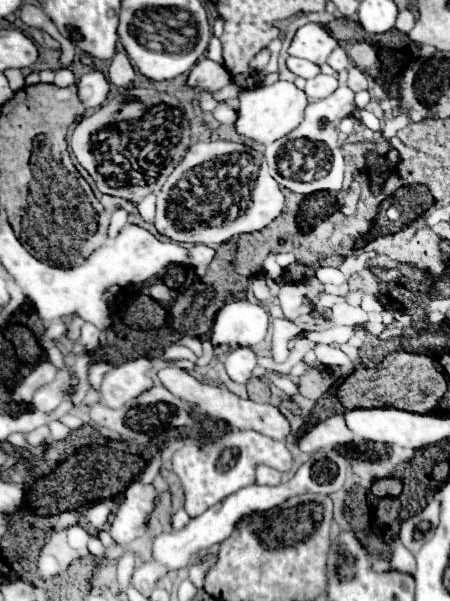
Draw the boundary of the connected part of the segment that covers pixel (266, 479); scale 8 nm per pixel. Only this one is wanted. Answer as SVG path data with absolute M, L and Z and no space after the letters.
M260 467L256 483L260 483L260 485L278 485L280 483L280 471L276 471L272 467Z

